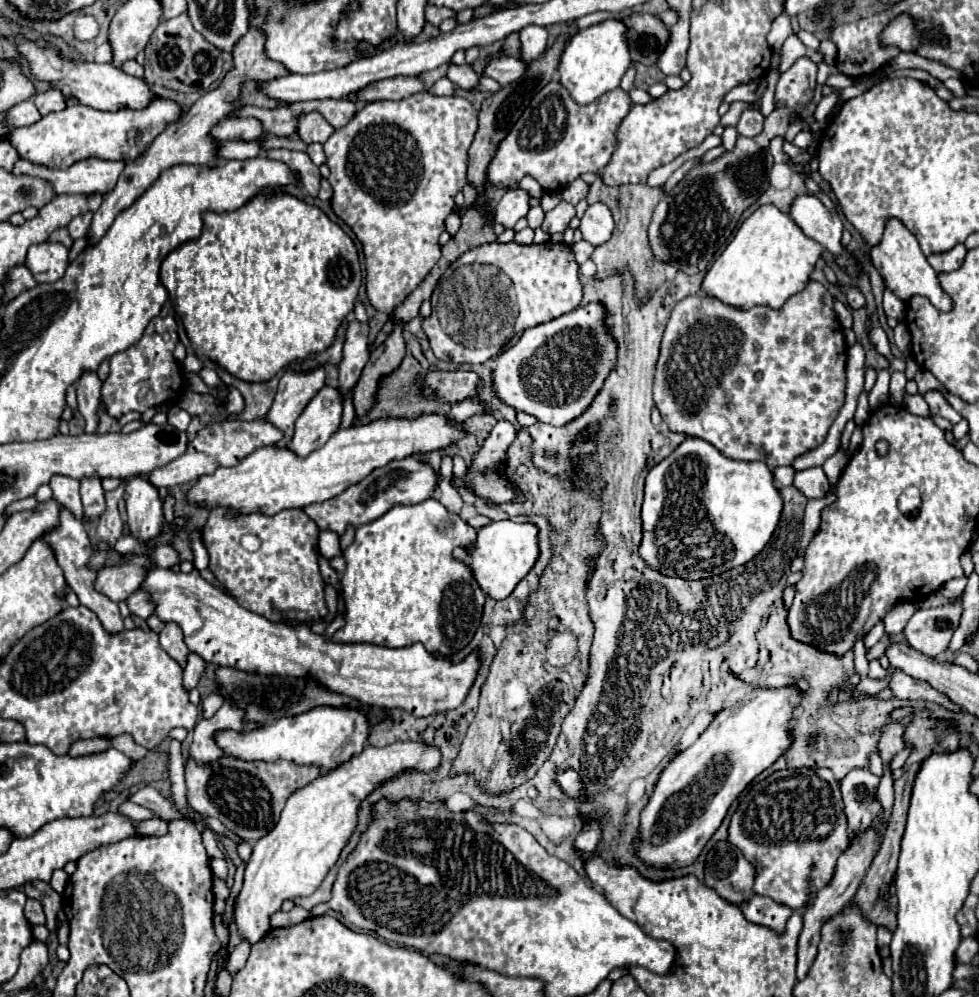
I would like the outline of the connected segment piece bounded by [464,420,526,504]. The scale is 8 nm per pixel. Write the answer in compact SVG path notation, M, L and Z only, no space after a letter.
M498 422L490 434L486 436L482 448L474 454L472 458L472 464L466 472L466 480L464 480L464 488L466 490L472 490L476 496L492 502L492 504L514 504L514 502L524 502L526 496L520 488L516 488L510 480L506 480L506 470L504 470L504 464L506 464L506 450L510 448L510 444L514 442L516 438L516 430L510 422Z

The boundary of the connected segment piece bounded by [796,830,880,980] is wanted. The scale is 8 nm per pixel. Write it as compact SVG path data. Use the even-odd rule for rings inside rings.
M868 830L866 834L860 834L860 838L856 838L856 842L838 858L836 862L836 870L834 870L834 876L832 876L832 882L828 882L828 886L824 886L822 890L816 892L816 898L812 900L812 904L806 908L804 912L804 928L802 928L802 934L798 938L798 964L796 964L796 978L798 980L804 980L814 958L816 958L816 950L818 950L818 942L820 942L820 926L824 920L828 920L830 916L838 914L842 910L844 904L848 904L852 900L852 896L856 894L868 866L872 864L872 858L876 854L876 848L878 848L878 834L874 830Z

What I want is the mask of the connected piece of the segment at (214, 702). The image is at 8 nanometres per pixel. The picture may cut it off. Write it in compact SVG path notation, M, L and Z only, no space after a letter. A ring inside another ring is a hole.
M210 694L204 702L202 702L202 716L204 718L212 718L214 712L224 704L224 698L220 694Z

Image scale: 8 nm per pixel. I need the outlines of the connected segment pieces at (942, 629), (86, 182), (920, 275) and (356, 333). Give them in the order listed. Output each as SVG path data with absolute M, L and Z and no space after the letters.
M960 600L932 610L918 610L906 624L904 636L914 650L936 658L948 648L954 630L960 626L960 614Z
M20 158L14 166L14 174L30 174L52 182L56 194L110 194L116 186L120 172L124 170L124 162L110 162L100 158L84 158L72 164L66 170L50 170L46 166L32 164Z
M898 220L886 222L884 236L882 236L880 244L870 250L870 256L872 256L876 270L880 272L882 280L884 280L884 286L890 288L896 294L896 298L900 298L902 302L910 302L912 296L924 296L932 302L932 306L936 310L940 310L940 312L952 310L952 298L940 288L938 272L928 264L914 234L910 234L902 222L898 222Z
M350 322L338 376L338 390L342 398L346 398L346 394L356 386L366 362L368 362L368 324Z

